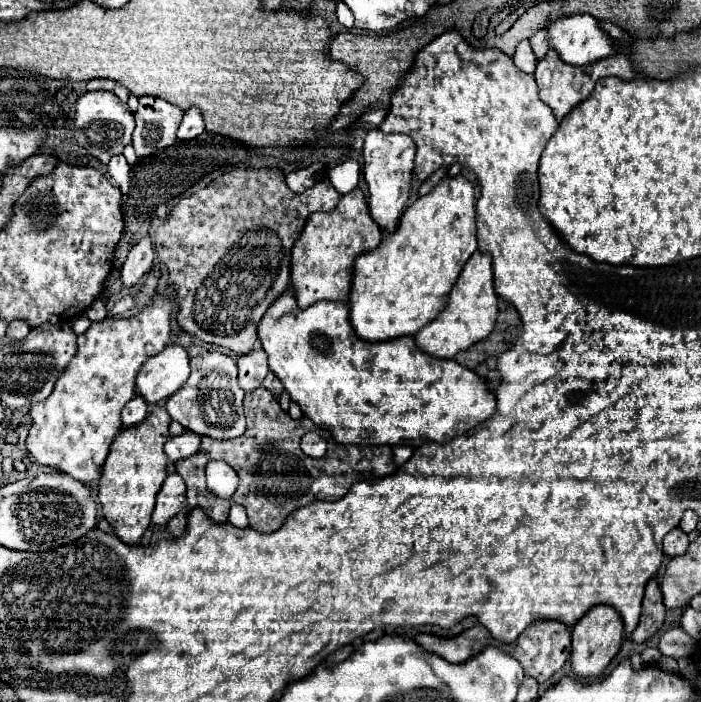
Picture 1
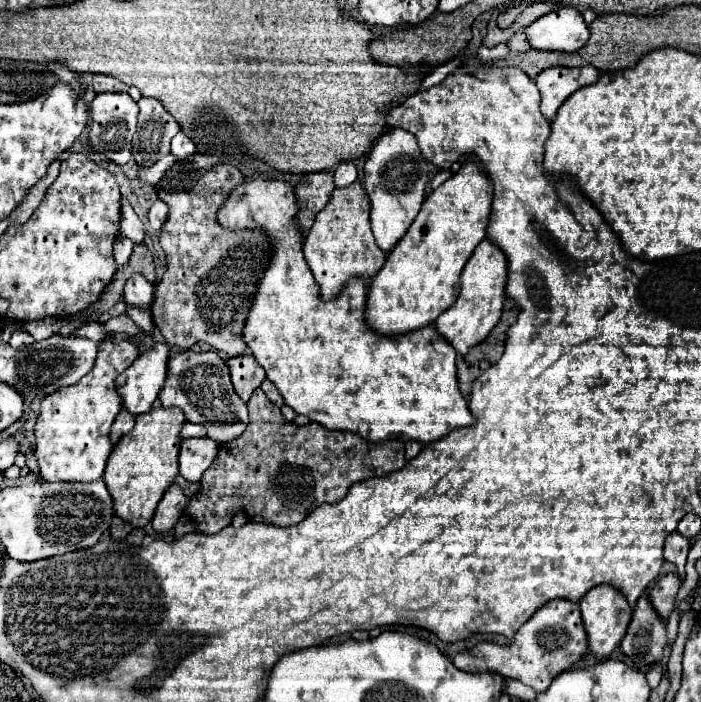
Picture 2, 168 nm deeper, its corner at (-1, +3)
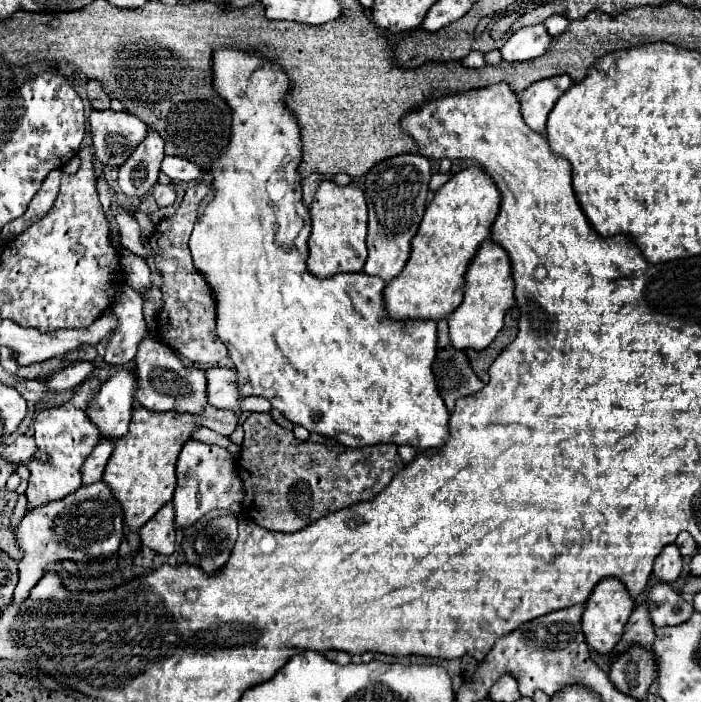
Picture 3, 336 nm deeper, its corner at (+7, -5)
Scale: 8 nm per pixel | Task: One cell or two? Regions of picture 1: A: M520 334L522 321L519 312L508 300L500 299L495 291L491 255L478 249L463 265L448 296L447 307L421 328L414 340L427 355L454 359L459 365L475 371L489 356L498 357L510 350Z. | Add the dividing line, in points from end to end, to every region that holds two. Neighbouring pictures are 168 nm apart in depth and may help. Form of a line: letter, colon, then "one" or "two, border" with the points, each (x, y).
A: two, border (499, 298), (497, 302), (497, 316), (490, 332), (466, 350), (461, 350), (454, 358)

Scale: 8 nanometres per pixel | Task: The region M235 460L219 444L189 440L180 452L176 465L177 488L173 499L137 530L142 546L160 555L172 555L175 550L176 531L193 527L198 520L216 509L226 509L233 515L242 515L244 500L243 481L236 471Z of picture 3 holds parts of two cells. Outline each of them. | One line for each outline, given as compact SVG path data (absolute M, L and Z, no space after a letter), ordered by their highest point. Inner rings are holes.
M189 440L185 443L177 459L177 488L171 501L174 506L175 529L193 527L203 515L216 509L226 509L233 515L242 515L245 492L235 462L229 451L219 444L201 440Z
M172 502L161 507L158 512L137 530L142 546L160 555L172 555L175 550L176 531L174 506Z

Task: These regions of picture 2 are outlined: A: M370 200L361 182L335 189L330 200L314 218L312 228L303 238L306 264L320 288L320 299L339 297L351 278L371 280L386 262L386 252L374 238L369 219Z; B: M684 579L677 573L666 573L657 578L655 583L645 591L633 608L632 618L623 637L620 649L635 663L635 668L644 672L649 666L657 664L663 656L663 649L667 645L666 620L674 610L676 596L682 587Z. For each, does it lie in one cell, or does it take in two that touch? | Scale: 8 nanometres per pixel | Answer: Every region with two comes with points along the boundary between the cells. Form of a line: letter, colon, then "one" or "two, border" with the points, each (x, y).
A: one
B: two, border (648, 591), (647, 594), (651, 605), (665, 620)

